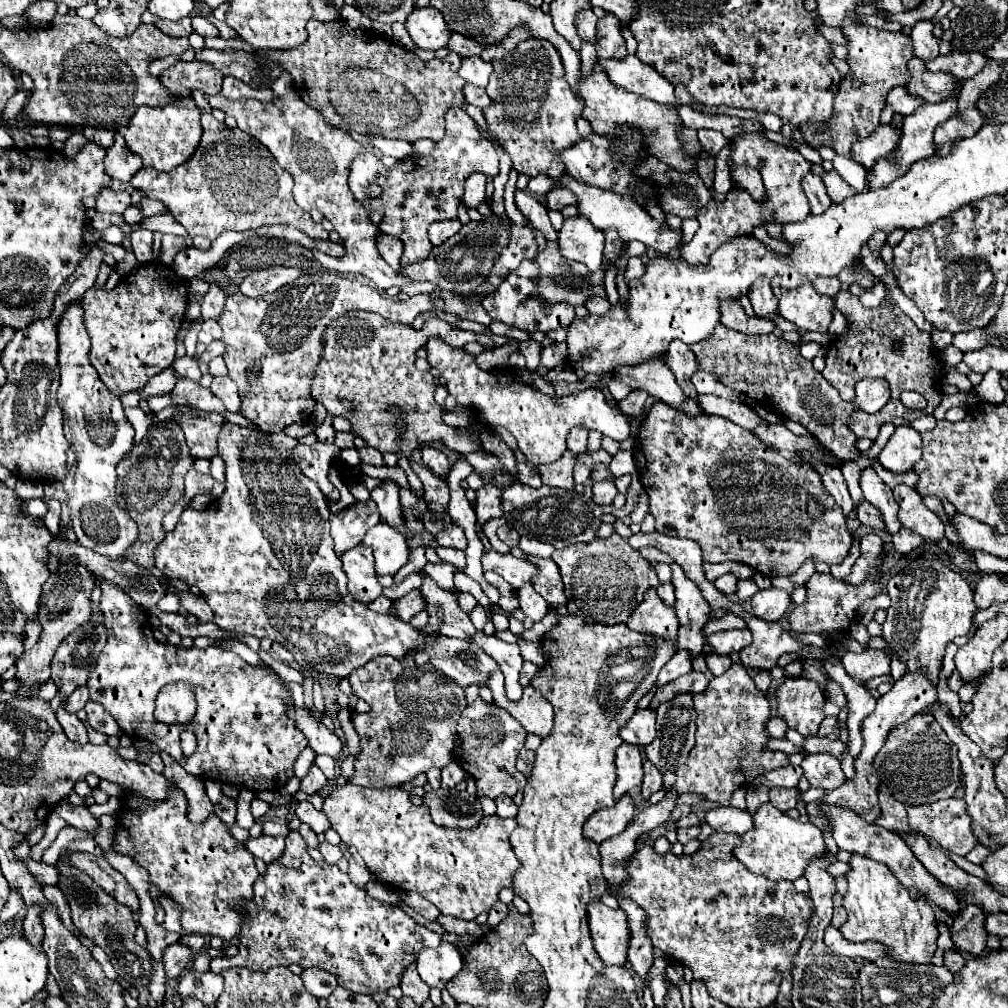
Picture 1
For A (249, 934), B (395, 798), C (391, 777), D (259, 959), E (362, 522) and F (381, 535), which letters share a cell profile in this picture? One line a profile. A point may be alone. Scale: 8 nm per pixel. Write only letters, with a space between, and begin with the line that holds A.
A D
B
C
E
F

